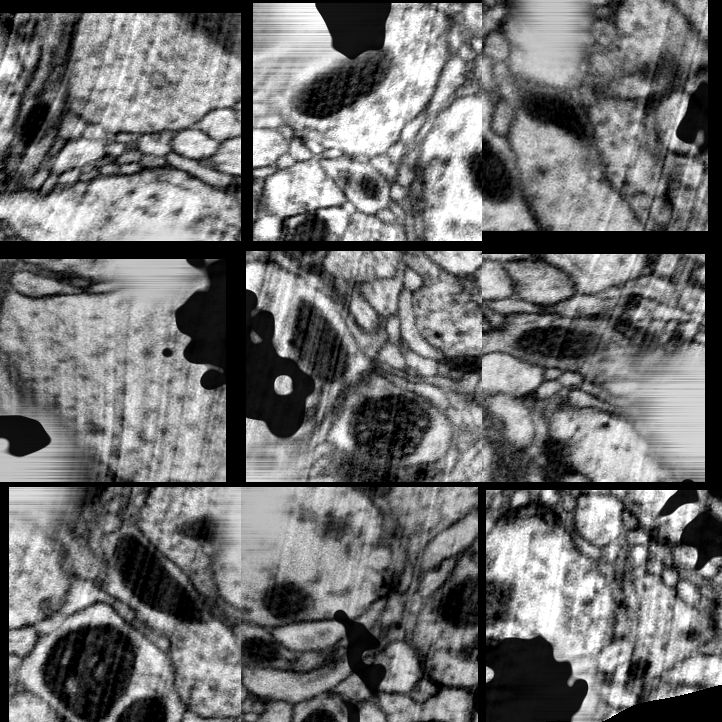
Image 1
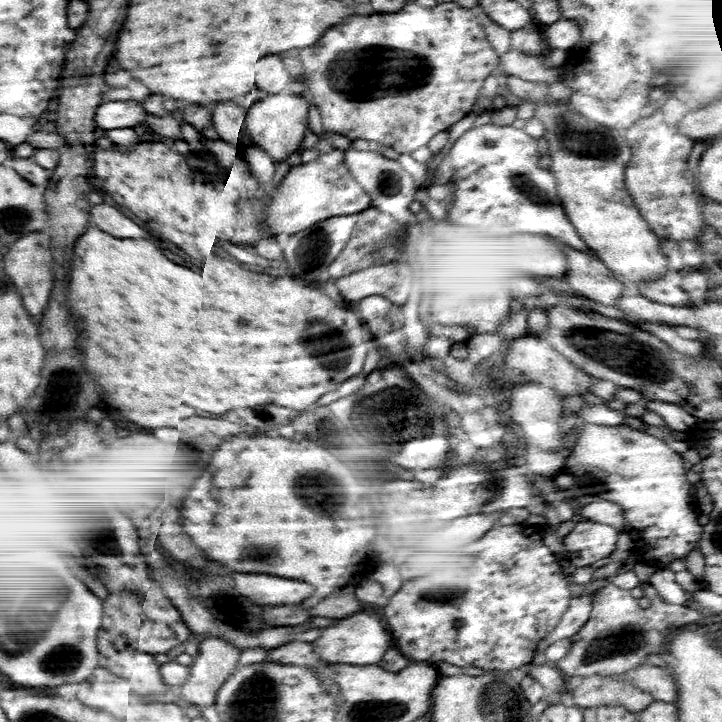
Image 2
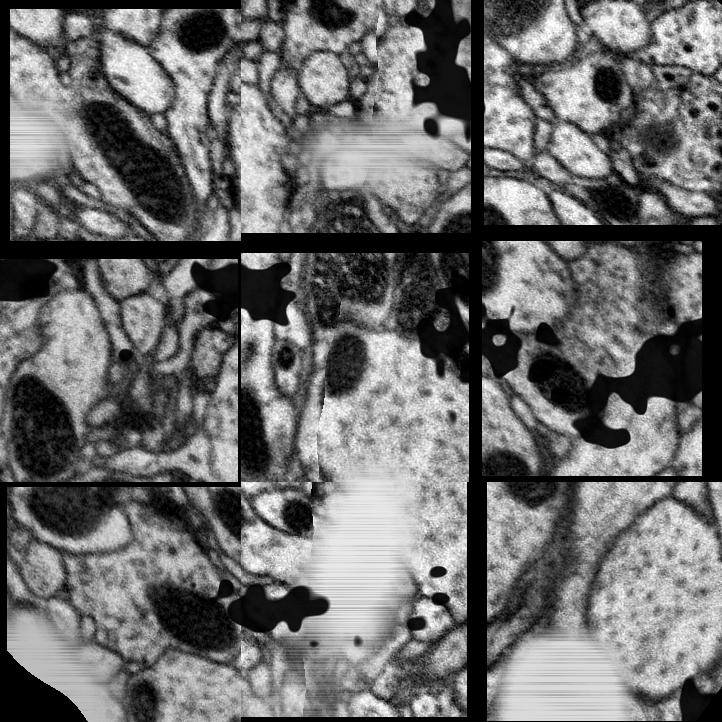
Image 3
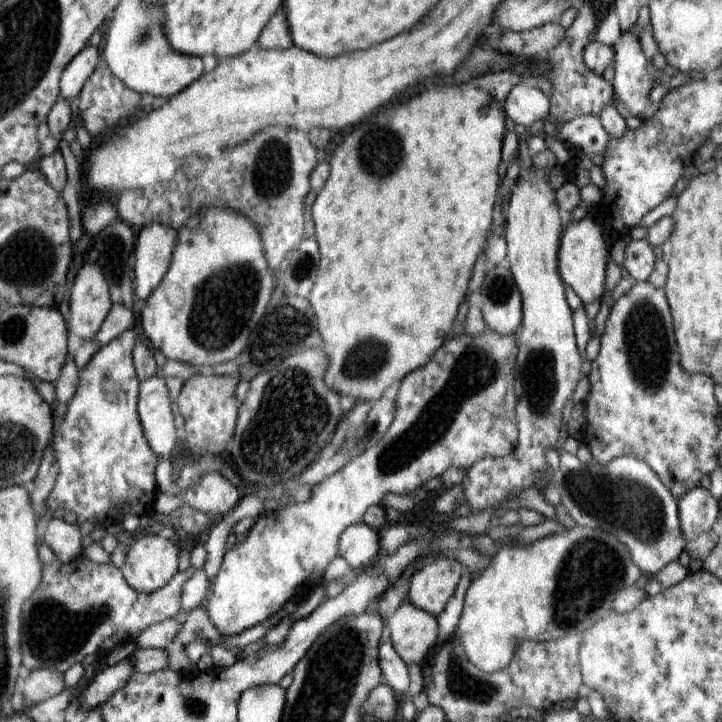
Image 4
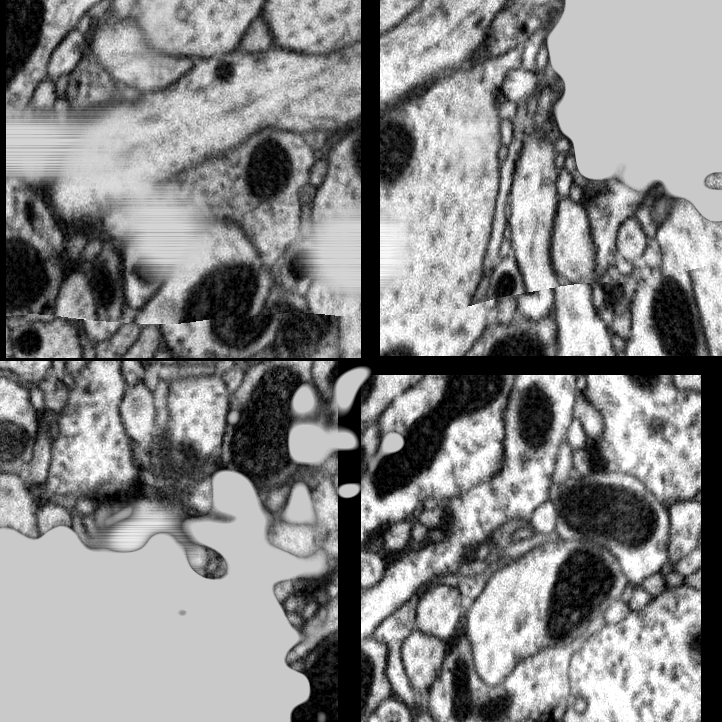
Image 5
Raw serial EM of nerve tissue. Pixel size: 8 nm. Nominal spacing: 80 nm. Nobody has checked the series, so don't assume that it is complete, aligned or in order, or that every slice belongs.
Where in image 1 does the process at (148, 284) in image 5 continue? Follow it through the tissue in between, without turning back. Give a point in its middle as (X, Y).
(318, 634)

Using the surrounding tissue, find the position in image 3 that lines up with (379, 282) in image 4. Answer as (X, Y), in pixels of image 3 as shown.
(393, 410)

